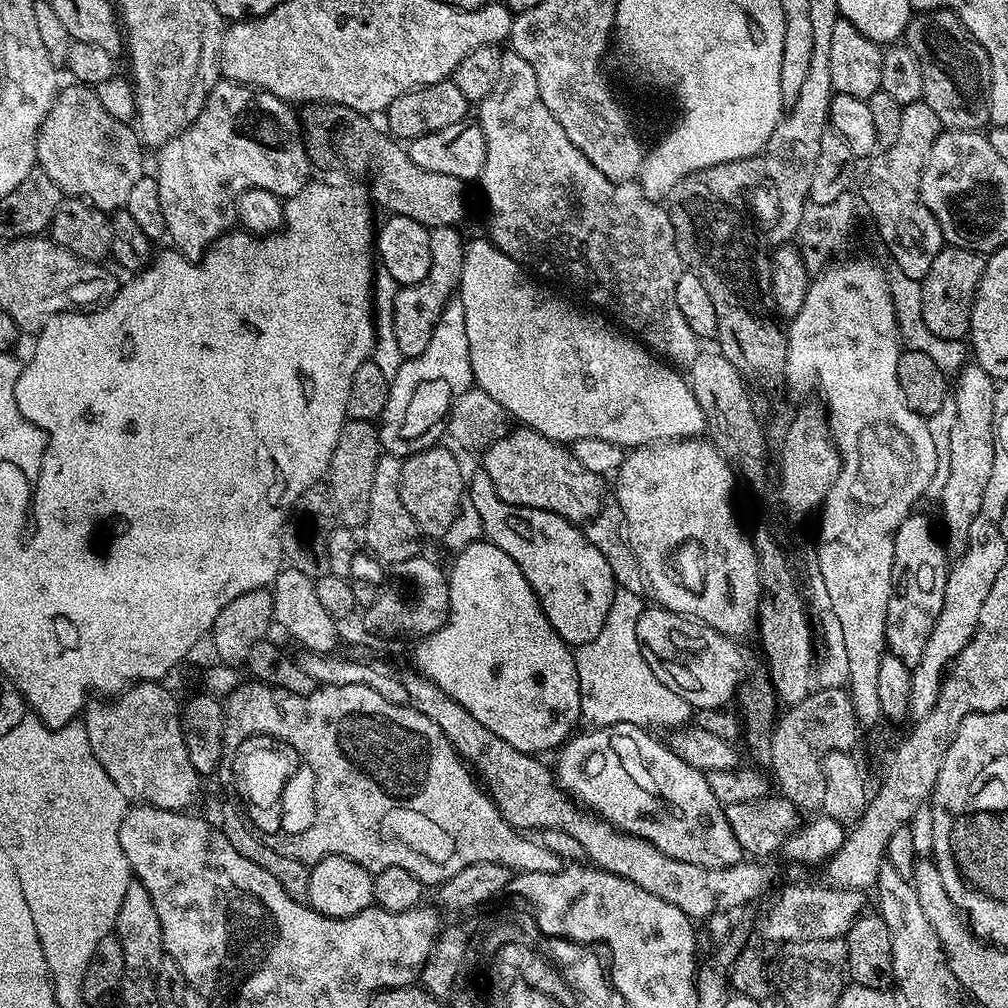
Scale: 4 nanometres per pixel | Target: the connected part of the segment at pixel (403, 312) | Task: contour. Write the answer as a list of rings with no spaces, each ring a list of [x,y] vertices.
[[[456,226],[431,229],[430,270],[426,278],[417,284],[403,285],[392,300],[392,340],[401,357],[417,356],[426,350],[430,334],[434,334],[434,326],[438,326],[438,318],[442,318],[442,310],[457,295],[466,243],[465,237],[460,237],[460,231]]]

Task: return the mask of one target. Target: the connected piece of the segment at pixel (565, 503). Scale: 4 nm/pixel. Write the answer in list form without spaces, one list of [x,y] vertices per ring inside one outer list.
[[[516,426],[513,432],[512,429],[505,431],[483,449],[482,456],[483,472],[490,474],[490,482],[498,498],[508,504],[550,510],[573,522],[591,521],[600,512],[605,483],[602,477],[586,470],[586,466],[582,466],[582,462],[578,462],[563,443],[546,438],[533,428]]]

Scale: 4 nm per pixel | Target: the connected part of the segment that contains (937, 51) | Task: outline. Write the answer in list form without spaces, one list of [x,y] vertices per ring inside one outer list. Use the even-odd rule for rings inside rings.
[[[922,12],[908,21],[907,47],[917,54],[932,52],[932,65],[924,69],[925,104],[938,114],[938,122],[948,130],[978,132],[989,127],[992,115],[988,99],[992,85],[990,58],[982,45],[966,30],[953,12]]]

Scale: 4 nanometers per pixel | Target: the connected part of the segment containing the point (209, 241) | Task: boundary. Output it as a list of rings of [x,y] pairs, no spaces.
[[[223,78],[216,81],[214,90],[210,90],[208,101],[204,103],[204,108],[198,114],[198,118],[194,118],[194,122],[189,128],[182,130],[174,138],[170,138],[170,142],[166,142],[161,146],[155,153],[155,156],[156,169],[154,169],[154,175],[158,182],[158,199],[162,202],[162,218],[166,218],[166,233],[170,240],[172,236],[171,247],[175,251],[182,253],[187,260],[199,260],[205,251],[211,248],[217,238],[224,235],[237,223],[236,199],[238,194],[242,194],[248,188],[261,188],[281,198],[287,198],[302,191],[304,185],[309,183],[310,180],[310,176],[308,176],[310,161],[308,159],[308,151],[304,148],[304,137],[297,109],[289,101],[280,100],[274,94],[264,92],[260,88],[252,88],[248,84],[235,84],[233,80],[225,80]]]

